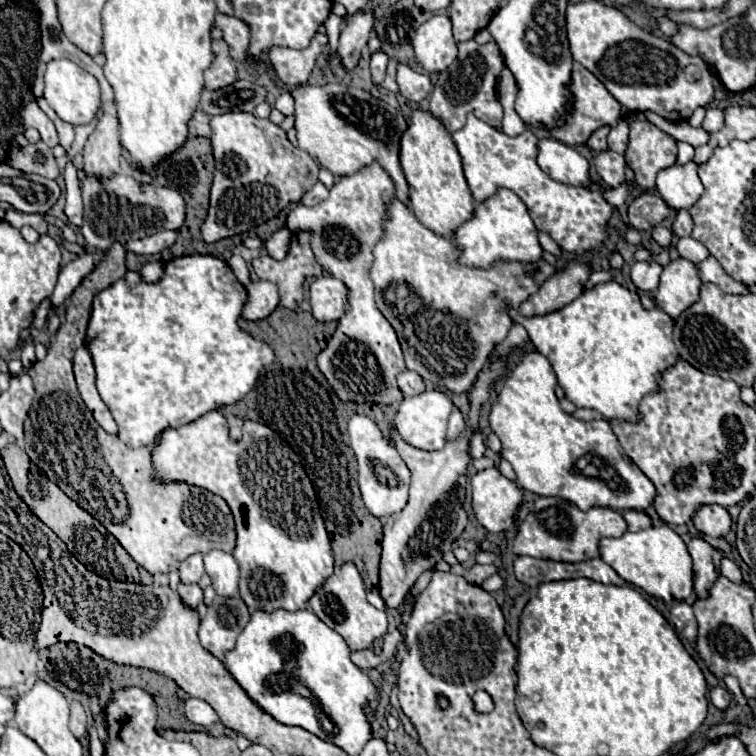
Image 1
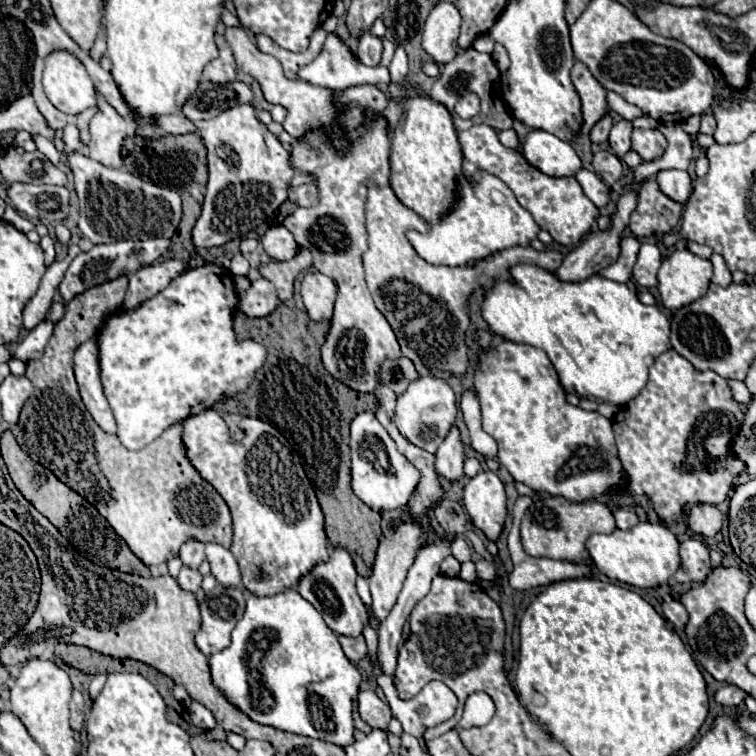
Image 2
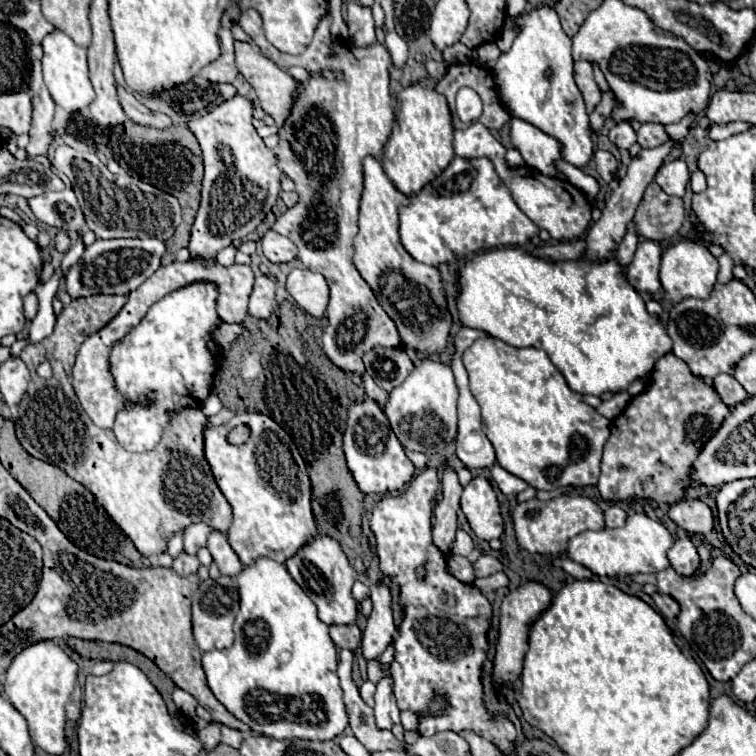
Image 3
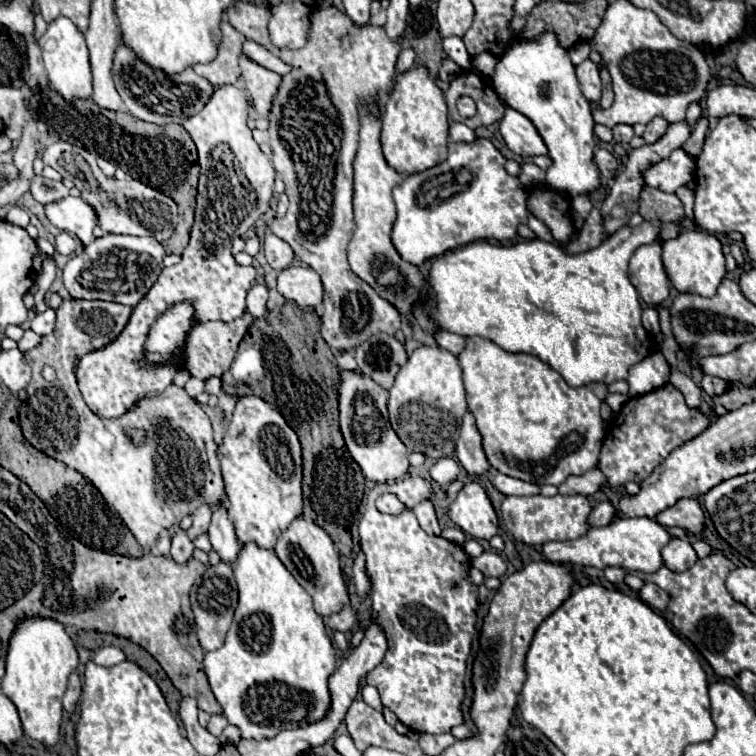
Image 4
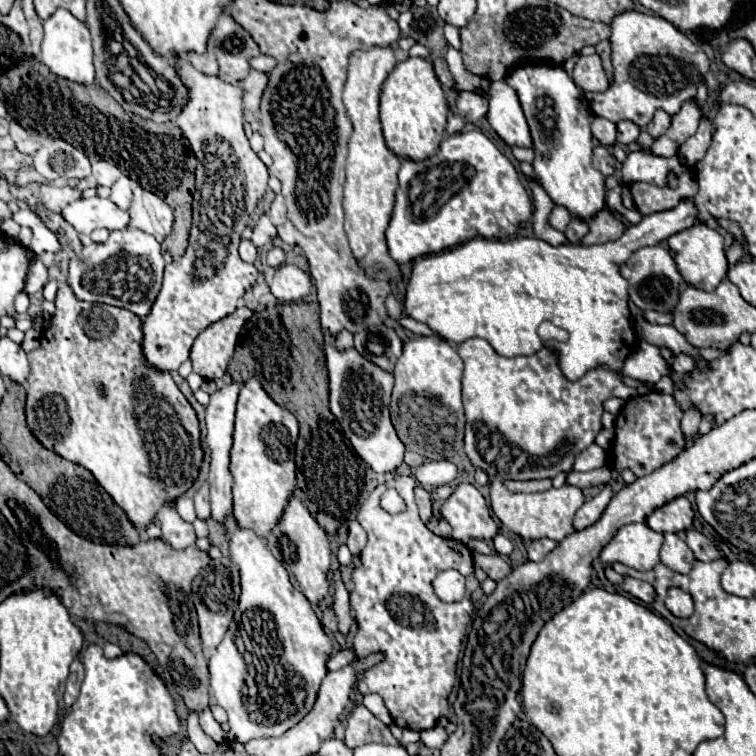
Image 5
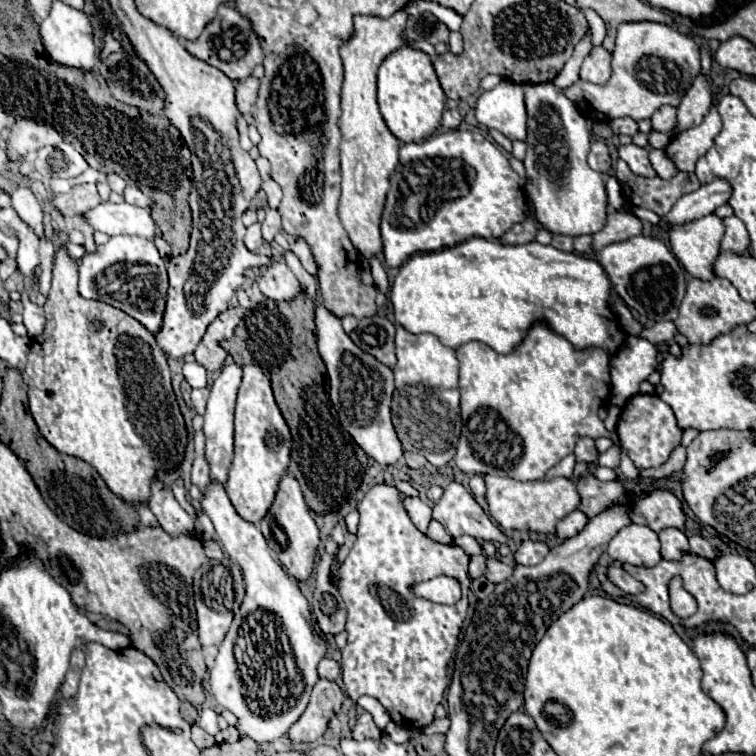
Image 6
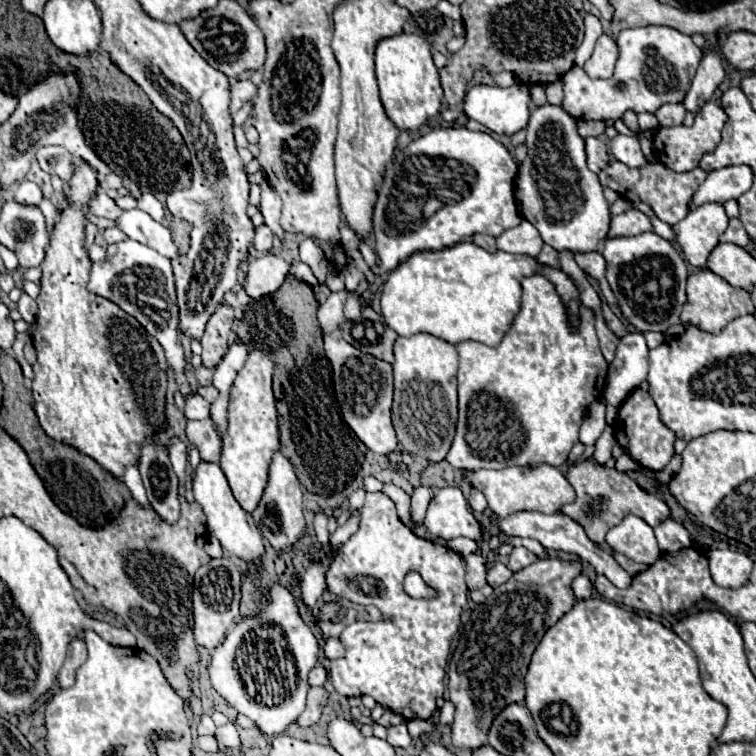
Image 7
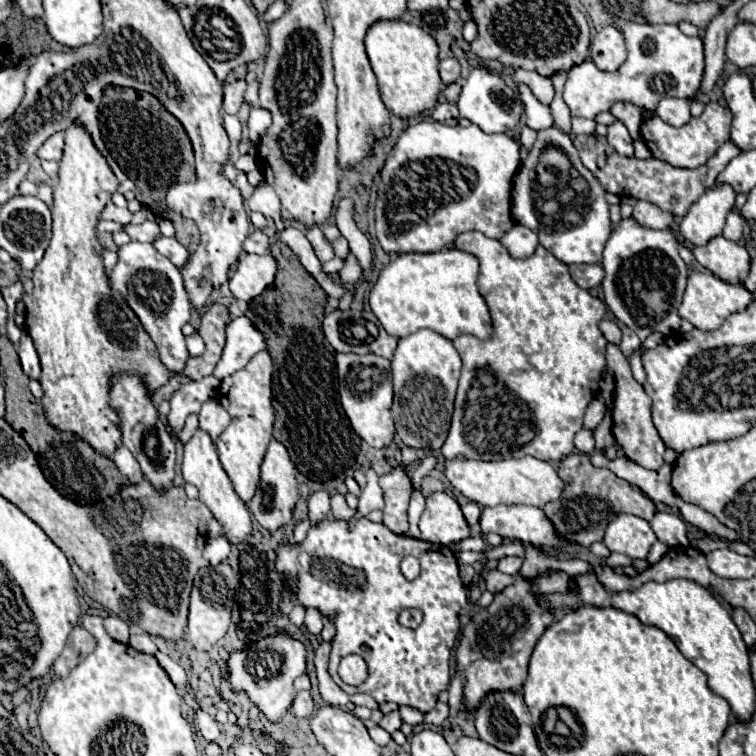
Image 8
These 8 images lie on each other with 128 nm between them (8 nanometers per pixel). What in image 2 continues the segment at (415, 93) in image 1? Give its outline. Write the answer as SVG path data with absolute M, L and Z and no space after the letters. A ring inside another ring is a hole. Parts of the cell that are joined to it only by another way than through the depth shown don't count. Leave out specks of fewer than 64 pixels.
M396 48L392 64L390 64L390 76L392 82L396 82L398 86L406 86L406 74L408 74L408 54L404 52L404 48Z

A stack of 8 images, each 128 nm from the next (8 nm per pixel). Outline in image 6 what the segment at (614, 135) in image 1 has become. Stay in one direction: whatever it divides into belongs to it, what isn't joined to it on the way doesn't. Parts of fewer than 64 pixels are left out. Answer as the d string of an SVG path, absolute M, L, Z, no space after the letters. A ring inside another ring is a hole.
M616 118L610 122L610 128L614 134L628 134L634 136L638 132L638 124L632 118Z

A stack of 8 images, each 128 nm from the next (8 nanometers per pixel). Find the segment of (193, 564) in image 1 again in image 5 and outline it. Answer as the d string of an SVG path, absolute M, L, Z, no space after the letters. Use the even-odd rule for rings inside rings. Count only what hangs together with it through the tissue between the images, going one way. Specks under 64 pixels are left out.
M206 482L194 494L194 504L196 504L198 518L204 518L206 520L210 516L210 500L208 500L208 484Z

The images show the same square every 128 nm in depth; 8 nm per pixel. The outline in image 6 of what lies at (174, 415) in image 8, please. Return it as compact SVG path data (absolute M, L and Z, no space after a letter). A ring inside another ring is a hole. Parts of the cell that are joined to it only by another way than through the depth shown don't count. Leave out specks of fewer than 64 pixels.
M112 236L108 244L98 246L96 252L86 254L78 262L80 272L80 294L84 298L102 300L120 308L152 334L158 334L164 320L166 296L168 296L168 274L166 262L158 254L150 240L138 236Z

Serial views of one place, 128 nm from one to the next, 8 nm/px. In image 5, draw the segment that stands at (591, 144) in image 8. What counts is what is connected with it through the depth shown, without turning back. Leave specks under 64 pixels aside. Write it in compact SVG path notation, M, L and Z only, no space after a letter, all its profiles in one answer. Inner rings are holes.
M596 146L594 148L594 158L592 164L596 170L600 170L604 176L610 176L614 172L614 156L604 148L604 146Z

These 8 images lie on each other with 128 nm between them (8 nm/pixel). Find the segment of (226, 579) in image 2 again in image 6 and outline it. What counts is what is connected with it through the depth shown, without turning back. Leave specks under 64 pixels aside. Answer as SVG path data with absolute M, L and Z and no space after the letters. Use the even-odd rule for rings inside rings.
M236 362L226 364L212 388L210 388L210 398L208 398L208 406L206 406L206 414L204 414L204 434L206 434L206 460L210 464L210 478L218 480L218 482L226 482L228 478L228 468L232 462L232 434L234 434L234 404L236 404L236 392L240 386L240 378L242 378L242 366L238 366Z

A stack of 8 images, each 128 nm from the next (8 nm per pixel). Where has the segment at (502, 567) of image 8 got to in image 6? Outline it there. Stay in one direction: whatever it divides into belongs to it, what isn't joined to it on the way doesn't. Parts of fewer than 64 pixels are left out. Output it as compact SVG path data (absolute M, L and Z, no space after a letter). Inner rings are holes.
M524 540L514 552L514 560L522 566L536 566L544 560L548 550L548 544L542 540Z

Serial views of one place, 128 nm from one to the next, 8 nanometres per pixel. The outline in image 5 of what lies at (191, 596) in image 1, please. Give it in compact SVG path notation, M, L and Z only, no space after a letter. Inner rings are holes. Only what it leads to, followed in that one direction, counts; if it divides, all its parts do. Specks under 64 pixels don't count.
M166 500L162 504L162 508L156 514L156 520L160 522L162 528L162 538L172 544L172 548L180 550L186 546L192 546L196 542L196 534L194 534L194 526L186 520L180 518L180 514L176 512L174 504L170 500Z

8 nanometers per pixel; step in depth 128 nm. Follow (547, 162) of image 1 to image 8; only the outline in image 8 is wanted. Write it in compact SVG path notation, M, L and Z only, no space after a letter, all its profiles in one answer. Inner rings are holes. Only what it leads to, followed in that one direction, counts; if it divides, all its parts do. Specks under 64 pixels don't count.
M482 66L470 70L468 78L462 84L462 92L456 104L458 104L460 114L468 118L472 124L476 124L486 134L508 132L520 122L520 116L522 116L522 100L518 92L512 90L498 72L486 70Z

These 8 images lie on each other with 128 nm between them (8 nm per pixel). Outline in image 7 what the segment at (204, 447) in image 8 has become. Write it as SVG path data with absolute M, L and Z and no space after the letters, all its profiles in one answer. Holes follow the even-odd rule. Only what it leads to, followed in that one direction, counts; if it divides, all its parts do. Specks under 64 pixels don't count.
M200 460L198 468L192 472L192 488L194 488L196 502L204 508L204 514L208 518L210 534L220 540L224 550L228 550L230 554L234 554L238 558L244 558L244 560L256 560L264 554L260 530L256 528L252 516L248 512L244 512L242 506L232 496L228 480L226 480L222 468L216 462Z

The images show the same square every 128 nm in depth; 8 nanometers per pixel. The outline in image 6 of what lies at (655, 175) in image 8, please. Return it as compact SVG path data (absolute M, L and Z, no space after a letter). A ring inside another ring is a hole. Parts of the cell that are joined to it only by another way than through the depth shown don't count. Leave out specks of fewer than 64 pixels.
M618 160L614 176L622 186L624 198L632 206L648 208L658 216L666 216L672 210L672 206L678 202L678 198L700 188L700 180L694 174L678 172L670 180L662 180L660 176L644 178L634 174L628 168L628 164L624 164L622 160Z

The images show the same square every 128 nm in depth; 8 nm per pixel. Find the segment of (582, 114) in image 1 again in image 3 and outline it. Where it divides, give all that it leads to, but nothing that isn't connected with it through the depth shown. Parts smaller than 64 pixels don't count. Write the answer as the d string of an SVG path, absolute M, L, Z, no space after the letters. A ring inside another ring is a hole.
M576 62L574 64L574 78L576 78L576 84L584 96L584 102L586 102L586 110L592 112L592 108L600 102L600 88L594 80L594 74L592 74L592 64L590 62Z

